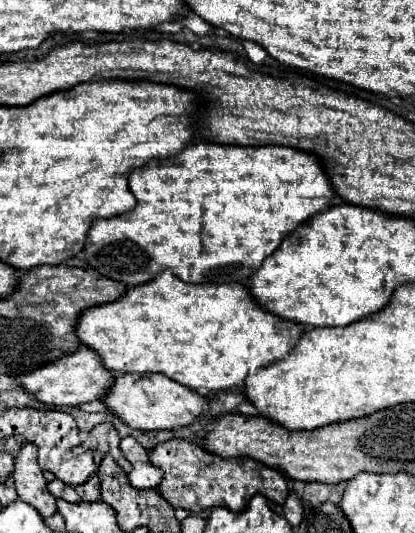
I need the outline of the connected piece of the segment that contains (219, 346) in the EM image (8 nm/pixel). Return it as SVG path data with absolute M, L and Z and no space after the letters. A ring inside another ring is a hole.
M161 272L155 280L129 288L115 302L85 310L77 324L79 340L99 352L105 368L111 372L161 372L197 392L217 392L243 386L249 372L289 356L303 332L303 324L273 316L255 304L255 298L245 284L189 284L177 280L171 272Z

